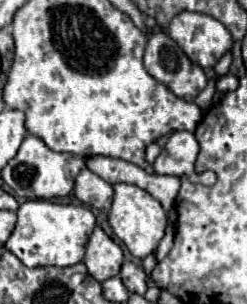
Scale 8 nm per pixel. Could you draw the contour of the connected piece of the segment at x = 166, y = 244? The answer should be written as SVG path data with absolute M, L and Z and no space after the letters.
M170 224L167 225L166 233L159 243L158 248L155 252L155 257L157 261L163 260L166 255L169 253L170 249L172 248L174 243L174 232Z

